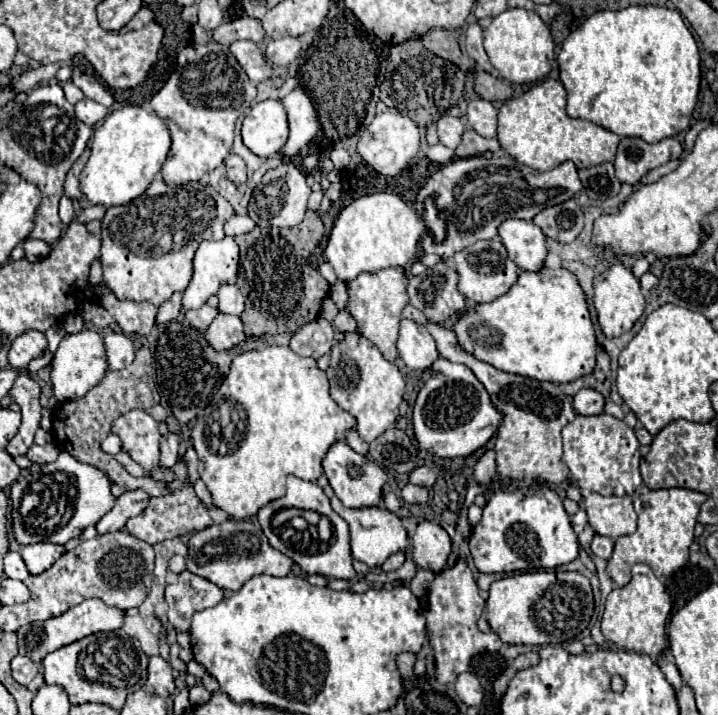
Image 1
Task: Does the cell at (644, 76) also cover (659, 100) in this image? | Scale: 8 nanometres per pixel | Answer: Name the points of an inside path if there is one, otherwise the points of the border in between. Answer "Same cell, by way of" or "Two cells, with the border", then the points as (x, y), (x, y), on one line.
Same cell, by way of (651, 87)

